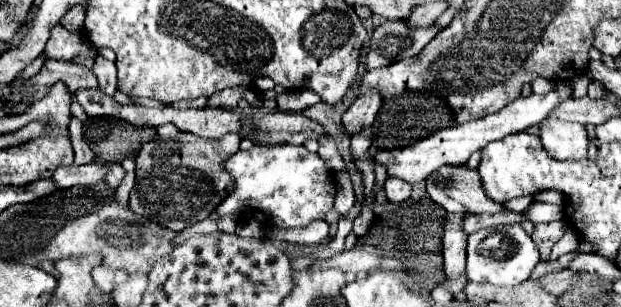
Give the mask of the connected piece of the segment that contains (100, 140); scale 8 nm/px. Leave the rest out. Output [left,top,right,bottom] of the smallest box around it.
[83,118,157,162]

